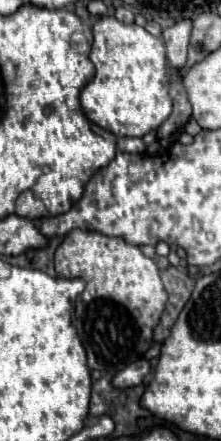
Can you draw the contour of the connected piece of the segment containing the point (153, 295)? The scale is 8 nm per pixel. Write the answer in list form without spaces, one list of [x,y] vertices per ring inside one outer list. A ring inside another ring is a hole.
[[[72,229],[62,245],[56,249],[54,255],[54,267],[60,277],[80,277],[86,281],[86,289],[80,295],[80,303],[76,303],[76,327],[78,335],[82,339],[82,345],[88,355],[90,369],[118,373],[126,365],[138,361],[144,357],[144,353],[152,347],[152,331],[160,321],[160,315],[166,307],[168,295],[164,291],[164,285],[160,281],[160,273],[156,263],[146,257],[138,245],[130,245],[116,237],[106,237],[102,233],[84,231],[84,229]]]

